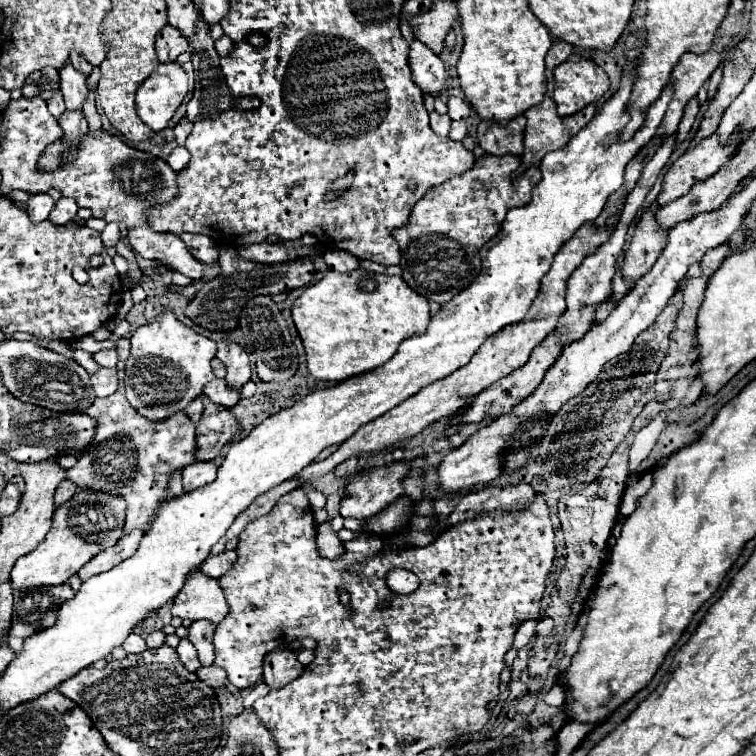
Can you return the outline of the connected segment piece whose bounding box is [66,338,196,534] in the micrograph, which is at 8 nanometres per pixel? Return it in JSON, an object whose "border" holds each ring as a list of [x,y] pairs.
{"border":[[[119,338],[116,342],[118,360],[116,368],[120,376],[118,390],[108,398],[96,398],[94,404],[86,410],[88,416],[96,420],[96,434],[92,444],[80,454],[78,462],[66,470],[68,480],[72,480],[82,490],[106,492],[112,496],[120,496],[126,500],[126,522],[124,534],[132,530],[146,530],[164,504],[164,494],[170,486],[170,478],[174,472],[182,470],[188,464],[194,464],[196,456],[196,426],[184,414],[176,412],[170,418],[152,422],[140,416],[124,396],[122,372],[125,369],[126,358],[130,354],[130,339]]]}

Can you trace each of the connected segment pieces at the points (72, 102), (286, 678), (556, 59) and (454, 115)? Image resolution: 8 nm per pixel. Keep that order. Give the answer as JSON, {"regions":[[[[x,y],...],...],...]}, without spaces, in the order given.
{"regions":[[[[66,62],[66,66],[60,72],[60,92],[64,96],[66,110],[80,110],[84,100],[88,98],[86,76],[82,72],[74,70],[74,66],[70,62]]],[[[278,648],[264,658],[264,682],[274,688],[282,688],[302,674],[304,666],[296,654],[288,648]]],[[[556,40],[554,44],[552,44],[552,48],[548,50],[548,54],[546,54],[546,68],[548,70],[554,70],[560,62],[564,62],[570,54],[572,54],[572,46],[568,44],[568,42],[562,42],[562,40]]],[[[450,98],[448,100],[448,116],[452,120],[460,120],[464,122],[470,116],[470,104],[462,98]]]]}

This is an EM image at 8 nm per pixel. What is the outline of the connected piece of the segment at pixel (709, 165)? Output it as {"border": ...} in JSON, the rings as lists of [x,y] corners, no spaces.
{"border":[[[712,134],[704,140],[700,140],[696,146],[688,148],[666,172],[662,192],[656,198],[656,206],[664,206],[666,202],[678,200],[680,196],[688,194],[690,186],[696,180],[708,178],[718,170],[722,164],[726,164],[732,154],[736,152],[740,138],[728,138],[728,144],[722,146],[720,136]]]}

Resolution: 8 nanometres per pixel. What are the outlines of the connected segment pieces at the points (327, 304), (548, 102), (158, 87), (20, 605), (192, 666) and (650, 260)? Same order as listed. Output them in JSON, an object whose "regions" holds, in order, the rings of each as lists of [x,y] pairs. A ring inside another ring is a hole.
{"regions":[[[[328,270],[322,280],[304,288],[304,292],[294,300],[292,318],[306,350],[308,372],[324,382],[342,382],[354,374],[386,364],[396,354],[402,340],[414,334],[424,334],[430,324],[430,306],[426,298],[414,294],[400,276],[384,276],[366,270],[352,270],[344,274]]],[[[546,98],[542,100],[538,106],[530,108],[524,112],[524,116],[528,118],[528,124],[526,124],[526,130],[524,130],[524,152],[520,156],[522,160],[522,166],[524,168],[530,168],[530,166],[538,166],[540,160],[548,154],[548,152],[554,152],[554,150],[564,150],[570,142],[572,136],[578,134],[578,130],[582,130],[590,120],[592,116],[596,114],[596,108],[590,104],[586,106],[586,110],[580,110],[578,114],[572,114],[570,118],[560,118],[556,114],[556,102],[552,98]]],[[[178,62],[158,64],[136,92],[136,110],[140,120],[160,132],[168,126],[176,108],[188,92],[188,74]]],[[[68,584],[14,590],[14,614],[8,634],[8,646],[14,654],[22,650],[24,640],[34,632],[52,626],[62,602],[70,598],[74,598],[74,590]]],[[[182,638],[176,650],[178,650],[180,660],[182,660],[182,664],[186,666],[188,672],[196,672],[196,670],[200,668],[200,662],[198,662],[198,658],[196,658],[196,648],[192,646],[192,642],[190,642],[188,638]]],[[[644,210],[636,224],[630,248],[624,254],[622,274],[628,288],[634,286],[634,282],[642,278],[642,274],[646,274],[646,270],[650,270],[650,266],[656,262],[662,246],[666,246],[666,234],[668,230],[660,228],[654,210]]]]}

